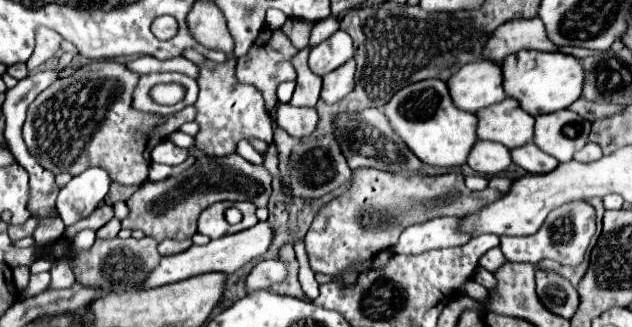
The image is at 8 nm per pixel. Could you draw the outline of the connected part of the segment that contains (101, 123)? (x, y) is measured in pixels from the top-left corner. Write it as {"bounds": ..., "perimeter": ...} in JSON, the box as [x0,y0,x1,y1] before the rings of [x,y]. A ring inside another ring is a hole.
{"bounds":[22,59,196,185],"perimeter":[[[108,59],[92,61],[74,75],[46,87],[30,103],[22,127],[22,137],[32,157],[54,175],[78,175],[88,167],[104,167],[110,179],[122,185],[142,185],[148,181],[152,147],[164,141],[168,133],[178,131],[182,123],[192,121],[196,109],[190,105],[168,119],[132,111],[132,87],[136,87],[138,77],[126,65]]]}

